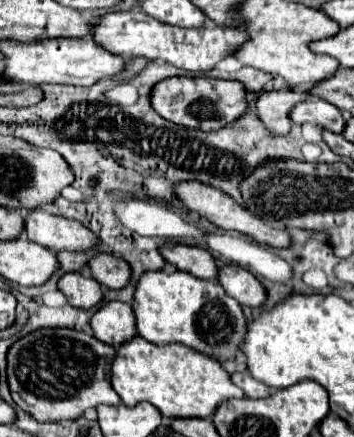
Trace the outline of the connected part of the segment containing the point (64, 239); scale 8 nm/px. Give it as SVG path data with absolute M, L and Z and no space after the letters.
M41 207L27 211L25 237L51 251L87 251L97 243L97 237L79 221L51 215Z

